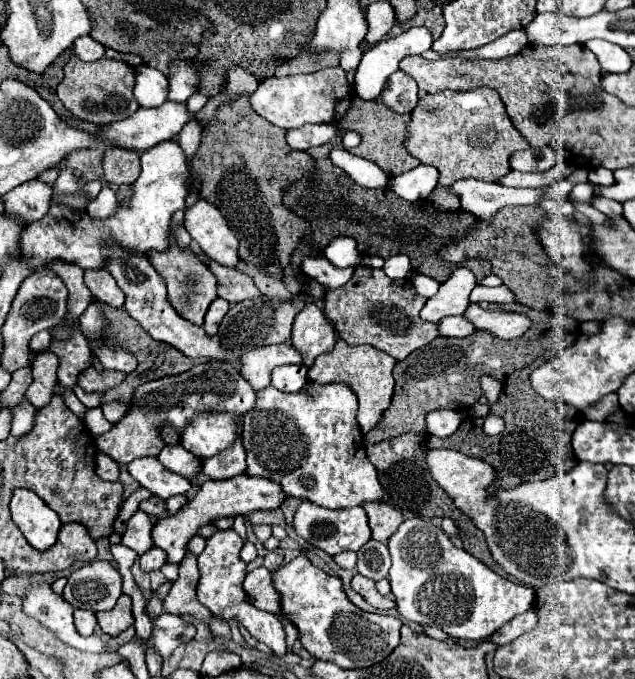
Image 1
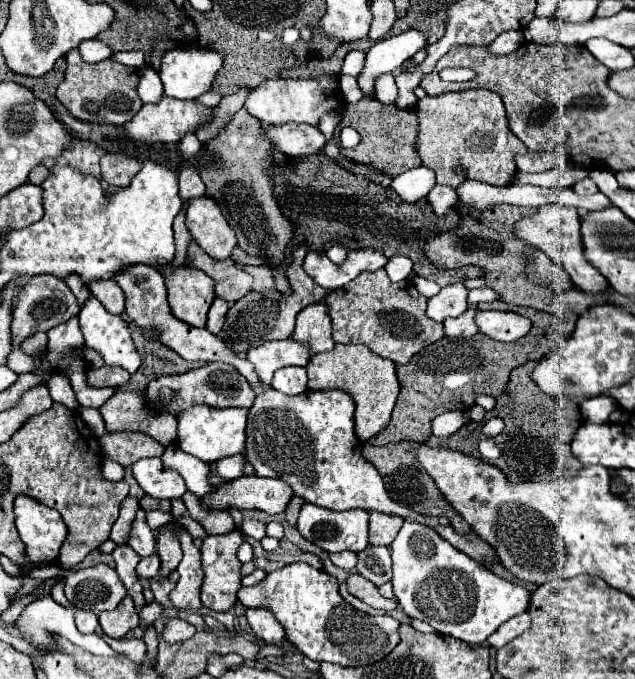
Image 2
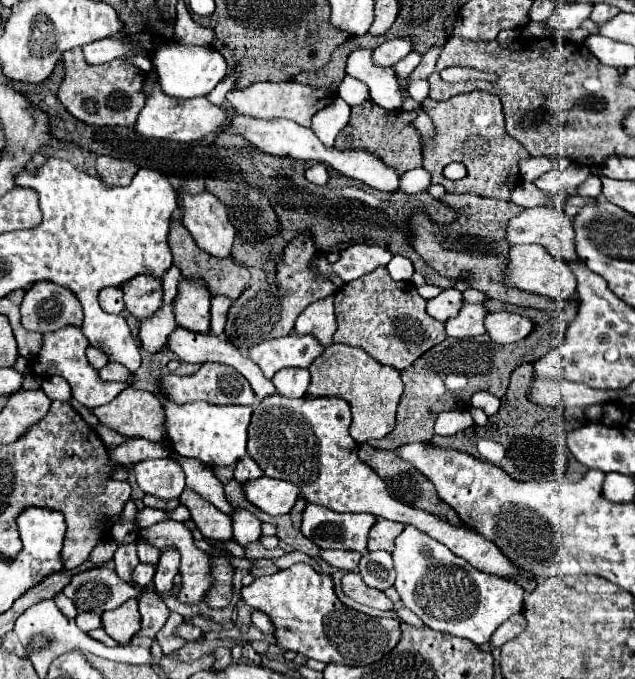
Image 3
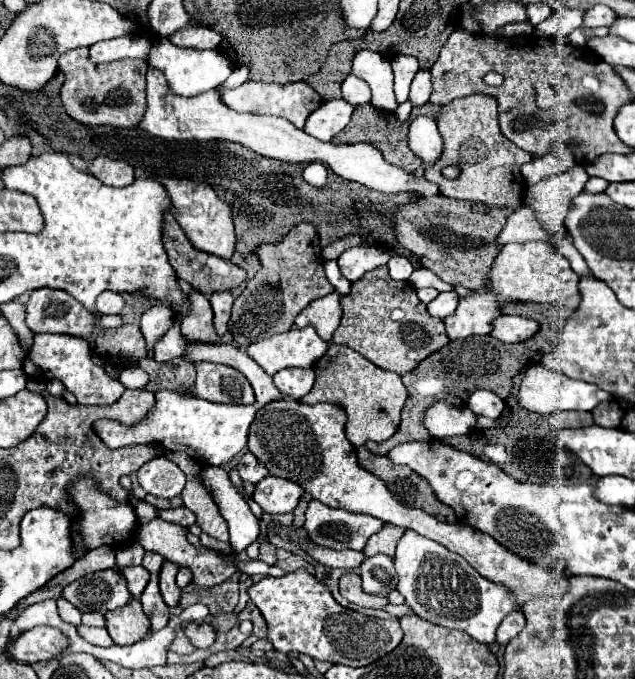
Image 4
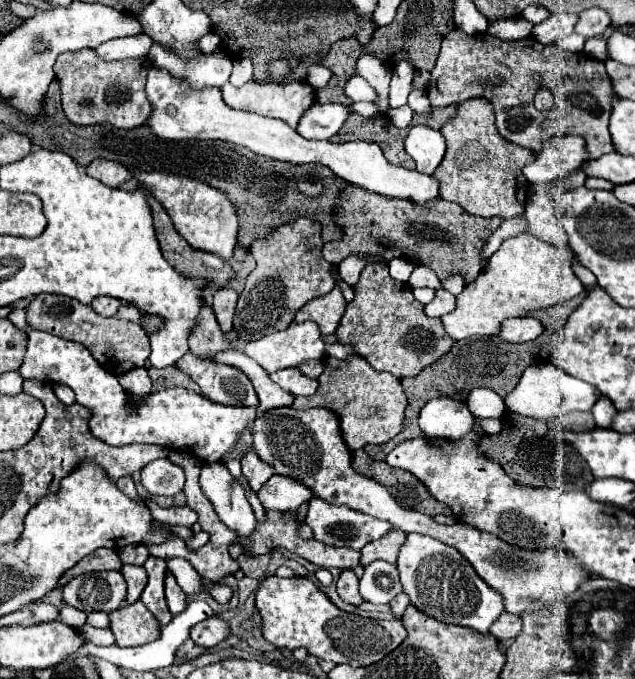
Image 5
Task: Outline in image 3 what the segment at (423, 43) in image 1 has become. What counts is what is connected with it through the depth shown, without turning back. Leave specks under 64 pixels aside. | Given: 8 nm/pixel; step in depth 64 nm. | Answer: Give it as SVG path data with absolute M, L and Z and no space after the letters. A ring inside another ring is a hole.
M392 38L372 50L372 62L380 68L394 68L402 58L412 52L412 38Z

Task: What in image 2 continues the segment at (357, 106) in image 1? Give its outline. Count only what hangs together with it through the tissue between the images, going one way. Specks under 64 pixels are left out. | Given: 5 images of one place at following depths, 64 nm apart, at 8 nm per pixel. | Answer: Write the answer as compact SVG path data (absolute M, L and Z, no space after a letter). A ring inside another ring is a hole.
M362 98L362 100L346 106L346 110L342 114L342 120L340 120L340 124L336 128L336 134L334 134L336 144L340 144L338 134L344 126L352 126L354 130L358 130L358 134L362 138L360 144L350 148L350 150L340 148L340 152L346 158L356 160L356 162L364 162L364 164L372 164L374 168L378 168L380 172L386 172L390 176L398 176L398 174L402 174L410 168L420 166L420 158L414 150L416 132L418 132L414 110L396 110L396 106L382 104L376 98Z

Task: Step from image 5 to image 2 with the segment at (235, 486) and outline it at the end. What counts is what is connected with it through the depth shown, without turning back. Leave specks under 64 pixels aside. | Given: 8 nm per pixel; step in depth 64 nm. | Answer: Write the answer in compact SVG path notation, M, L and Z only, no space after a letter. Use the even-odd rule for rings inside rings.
M244 518L244 522L242 522L242 534L252 536L256 540L262 540L266 536L266 526L262 522L258 522L258 520L246 520Z

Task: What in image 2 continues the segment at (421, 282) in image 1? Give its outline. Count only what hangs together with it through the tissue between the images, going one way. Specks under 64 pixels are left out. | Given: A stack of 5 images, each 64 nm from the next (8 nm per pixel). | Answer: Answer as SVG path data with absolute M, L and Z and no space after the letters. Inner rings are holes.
M414 276L414 286L416 286L416 290L422 294L422 296L426 296L426 298L432 298L436 292L440 292L440 286L436 284L436 282L432 282L432 280L426 280L426 278L420 278L420 276Z

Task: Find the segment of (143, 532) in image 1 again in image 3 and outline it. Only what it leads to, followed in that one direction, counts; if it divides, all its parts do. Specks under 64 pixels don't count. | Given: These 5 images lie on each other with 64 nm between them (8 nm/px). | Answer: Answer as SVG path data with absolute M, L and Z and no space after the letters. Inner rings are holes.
M138 538L138 540L136 540L136 550L138 550L138 558L140 558L140 562L156 564L158 558L160 558L160 550L156 550L156 546L148 544L144 538Z

